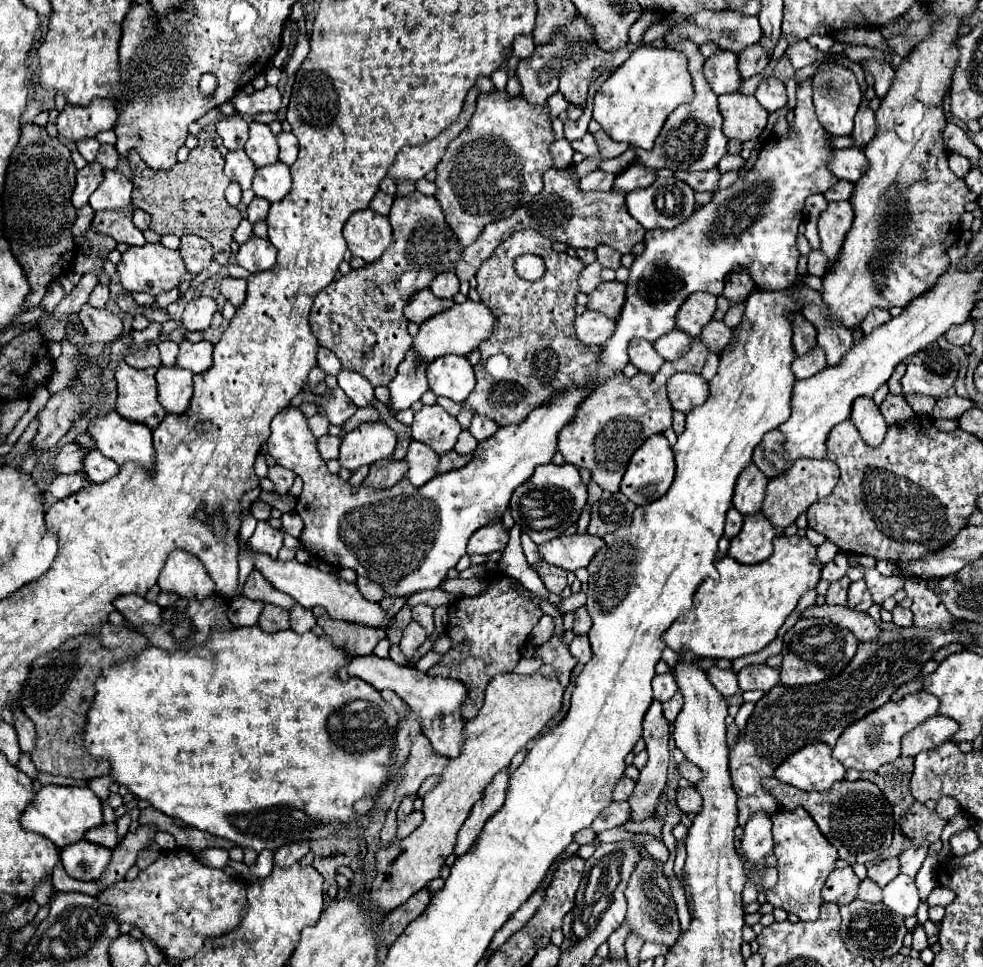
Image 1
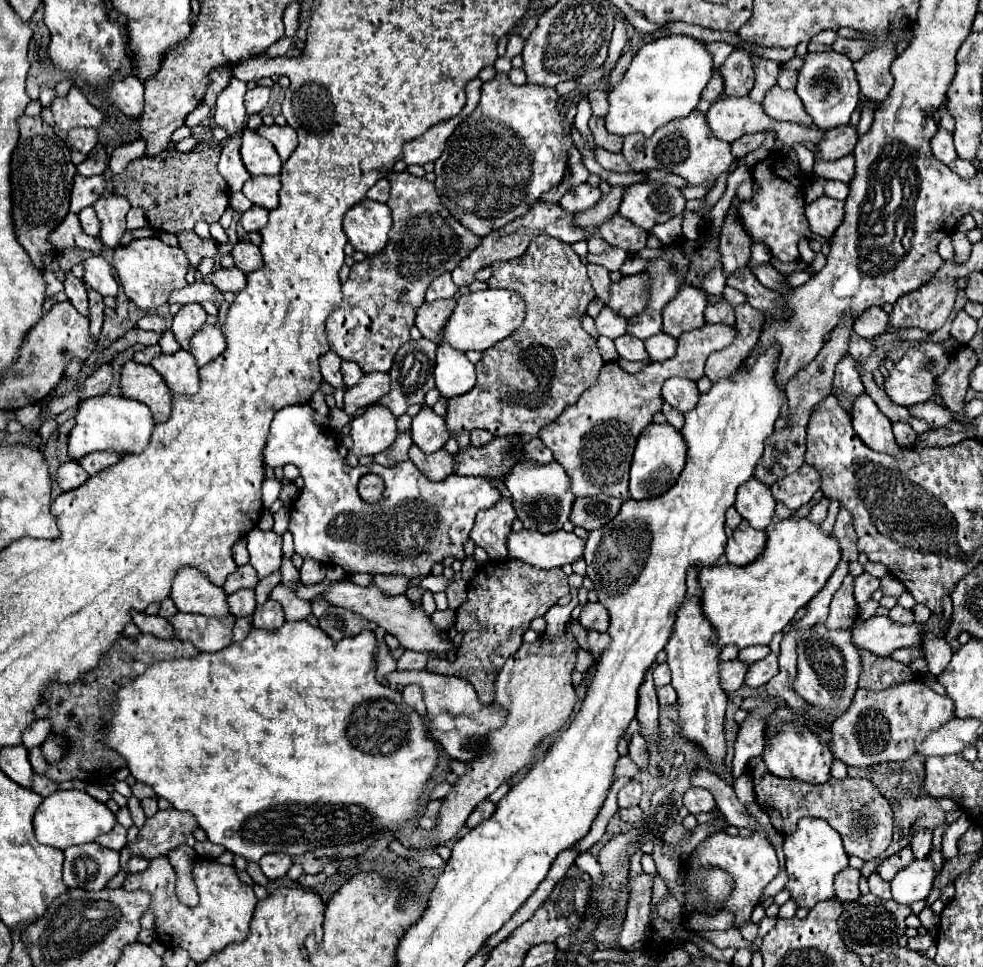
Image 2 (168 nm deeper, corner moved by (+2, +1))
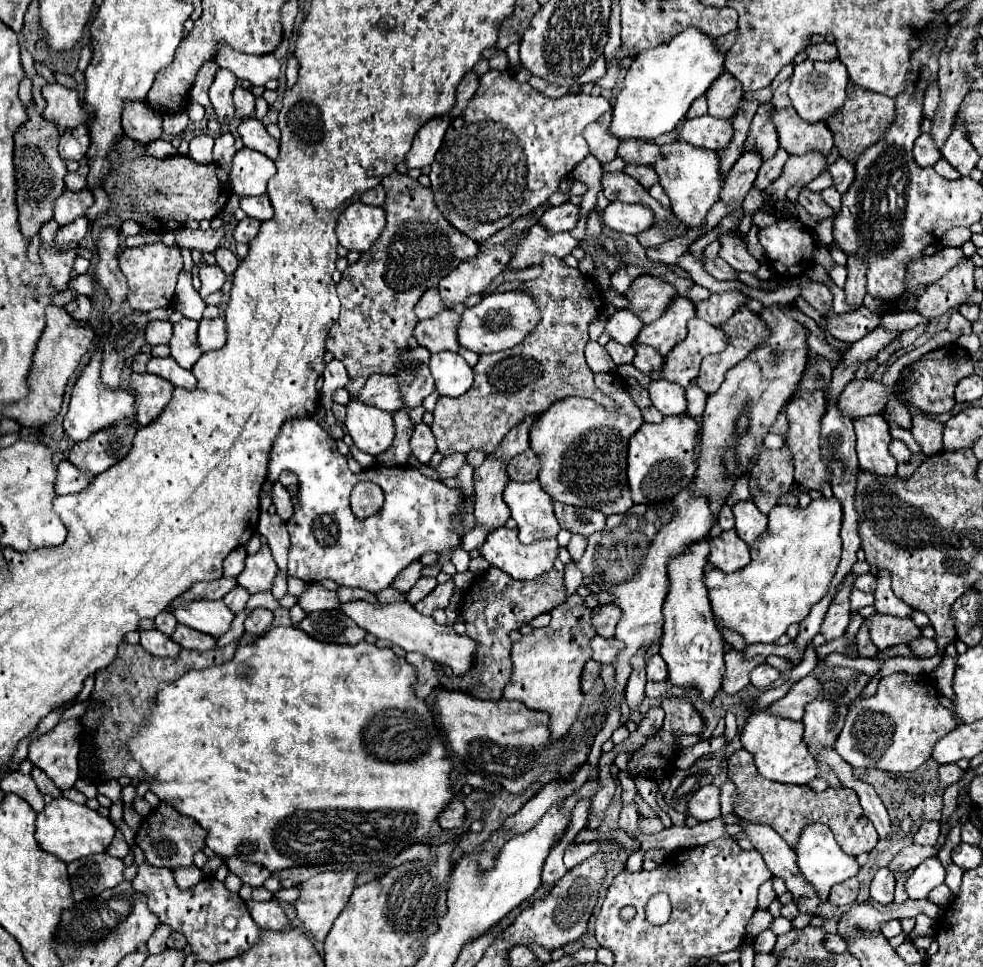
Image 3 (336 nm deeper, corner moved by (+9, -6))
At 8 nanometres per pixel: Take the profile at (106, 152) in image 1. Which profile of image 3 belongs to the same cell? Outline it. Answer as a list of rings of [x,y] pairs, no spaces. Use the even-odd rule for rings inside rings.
[[[67,173],[65,175],[65,187],[69,191],[81,191],[87,187],[87,177],[81,173]]]

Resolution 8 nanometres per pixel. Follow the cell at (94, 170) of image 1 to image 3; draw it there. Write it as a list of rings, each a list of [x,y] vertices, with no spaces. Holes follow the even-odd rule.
[[[83,189],[79,193],[63,191],[63,195],[55,201],[55,221],[59,225],[67,225],[73,219],[87,213],[87,209],[93,205],[93,193],[89,189]]]

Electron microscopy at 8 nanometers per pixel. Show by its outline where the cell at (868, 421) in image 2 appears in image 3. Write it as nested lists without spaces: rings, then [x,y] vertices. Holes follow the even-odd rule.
[[[869,415],[853,421],[857,433],[857,457],[863,471],[875,475],[893,475],[897,461],[889,453],[889,425],[881,415]]]

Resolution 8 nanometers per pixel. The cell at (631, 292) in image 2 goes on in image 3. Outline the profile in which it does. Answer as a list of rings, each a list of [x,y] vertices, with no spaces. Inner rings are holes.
[[[639,275],[625,291],[625,297],[629,301],[627,309],[633,311],[643,323],[651,323],[661,315],[675,293],[675,287],[665,283],[663,279]]]

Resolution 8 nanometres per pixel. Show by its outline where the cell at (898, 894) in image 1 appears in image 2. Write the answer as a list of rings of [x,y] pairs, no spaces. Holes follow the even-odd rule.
[[[930,858],[914,860],[910,866],[900,870],[892,880],[892,898],[900,904],[914,904],[928,896],[936,878],[936,870]]]

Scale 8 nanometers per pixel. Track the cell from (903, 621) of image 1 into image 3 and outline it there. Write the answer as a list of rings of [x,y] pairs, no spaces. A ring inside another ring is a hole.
[[[873,615],[871,617],[871,641],[879,649],[887,649],[899,643],[909,643],[911,639],[919,637],[919,627],[909,617],[893,617],[893,615]]]

